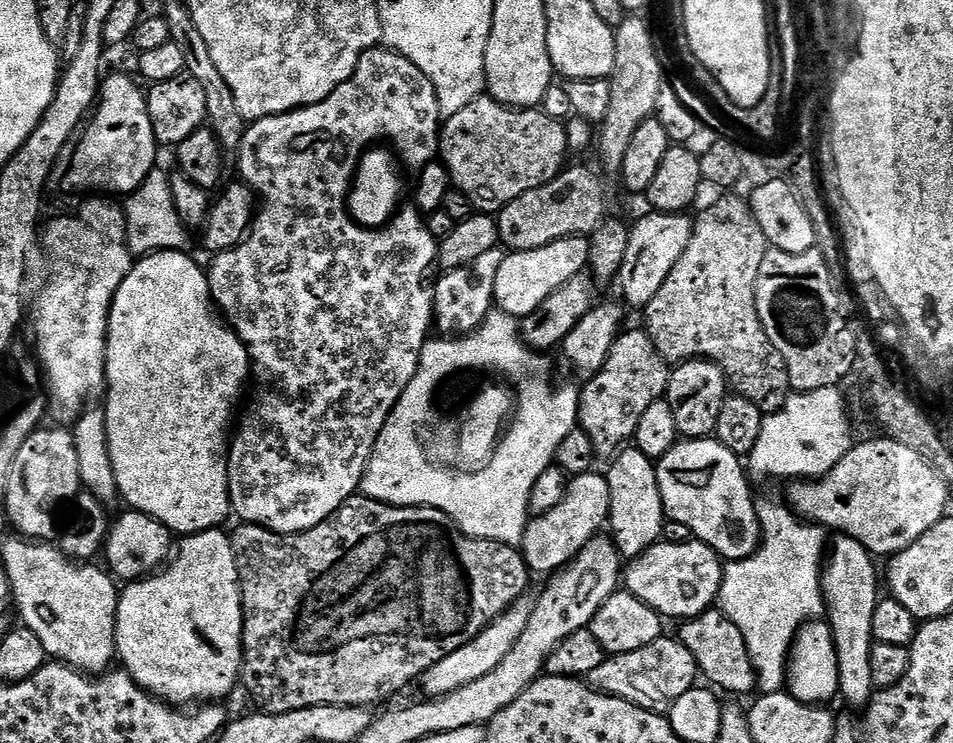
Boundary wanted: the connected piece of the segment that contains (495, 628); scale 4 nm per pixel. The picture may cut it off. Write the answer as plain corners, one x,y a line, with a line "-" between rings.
524,598
517,600
493,624
489,624
470,642
466,642
466,646
454,650
454,654
446,654
442,662
426,669
422,677
423,695
428,698
445,696
454,690
462,690
462,686
470,686
470,682
478,682
478,678
486,678
486,674
490,674
490,670
494,670
494,666
498,666
498,662
502,662
502,658
510,654
510,650
514,650
518,638
522,638
528,620
532,617
532,608
526,601

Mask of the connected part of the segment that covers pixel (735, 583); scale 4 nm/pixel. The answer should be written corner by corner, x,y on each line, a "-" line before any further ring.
781,508
774,509
772,516
763,517
760,547
752,555
733,559
725,567
718,597
724,615
742,630
742,638
746,638
746,650
756,668
756,687
761,693
779,692
785,687
792,644
800,635
800,628
821,619
826,612
822,583
822,561
826,556
825,529
821,525
805,522
791,511

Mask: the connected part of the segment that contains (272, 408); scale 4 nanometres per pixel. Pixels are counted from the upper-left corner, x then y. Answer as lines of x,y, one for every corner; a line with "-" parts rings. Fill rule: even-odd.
377,46
364,53
353,76
322,102
308,108
284,112
281,116
267,116
247,125
244,140
238,149
239,179
259,197
262,207
255,213
251,229
244,239
231,252
215,253
211,257
212,268
207,269
208,285
215,307
223,313
236,337
248,348
252,401
249,402
244,417
243,412
239,417
238,427
231,437
228,450
228,493
232,511
237,517
241,516
239,519
243,523
257,524
271,532
281,532
284,536
305,532
333,516
350,497
361,491
364,471
368,468
374,446
394,406
402,398
406,386
410,386
411,379
419,368
423,346
430,339
428,331
433,331
434,328
432,267
436,268
438,264
438,240
431,236
426,226
421,227
420,232
403,232
400,228
392,228
393,226
385,226
379,230
363,228
353,220
348,210
348,194
352,190
352,181
356,178
361,156
377,142
391,145
395,155
403,163
405,160
408,164
425,166
439,157
441,127
442,117
434,82
430,82
430,78
426,78
426,74
422,74
422,70
414,66
414,62
387,46

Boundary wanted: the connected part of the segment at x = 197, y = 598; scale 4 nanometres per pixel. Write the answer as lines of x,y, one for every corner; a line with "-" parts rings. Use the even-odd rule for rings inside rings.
211,528
183,537
167,567
125,588
116,611
116,651
119,663
124,663
123,671
129,672
141,688
173,706
220,702
235,690
236,684
238,688
244,667
244,598
240,594
236,552
227,531

